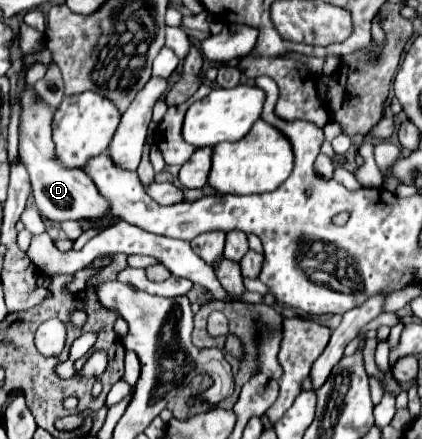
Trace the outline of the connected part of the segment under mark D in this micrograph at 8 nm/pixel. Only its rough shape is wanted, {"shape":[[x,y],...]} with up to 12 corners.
{"shape":[[22,93],[20,159],[34,203],[52,221],[108,217],[98,189],[64,169],[54,109]]}

